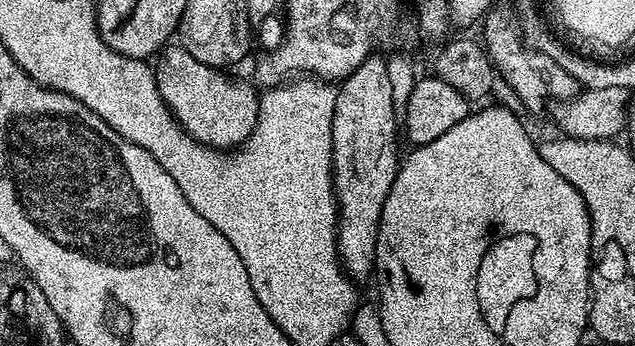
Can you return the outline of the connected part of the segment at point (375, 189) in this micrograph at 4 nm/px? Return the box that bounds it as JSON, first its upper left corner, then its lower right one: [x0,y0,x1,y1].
[333,54,401,282]

